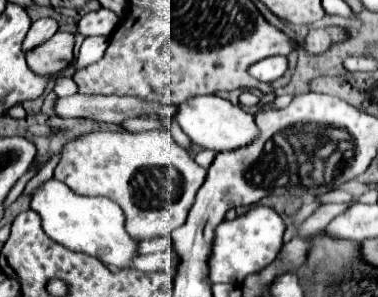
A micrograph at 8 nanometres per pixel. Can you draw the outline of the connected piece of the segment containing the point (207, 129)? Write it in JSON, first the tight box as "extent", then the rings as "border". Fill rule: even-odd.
{"extent":[177,94,259,152],"border":[[[215,94],[189,98],[185,104],[181,104],[177,122],[179,122],[181,130],[193,140],[193,144],[197,144],[205,150],[213,150],[213,152],[229,152],[229,150],[243,148],[243,146],[255,142],[259,136],[259,128],[249,112],[241,110],[239,106],[231,104],[229,100],[219,98]]]}

